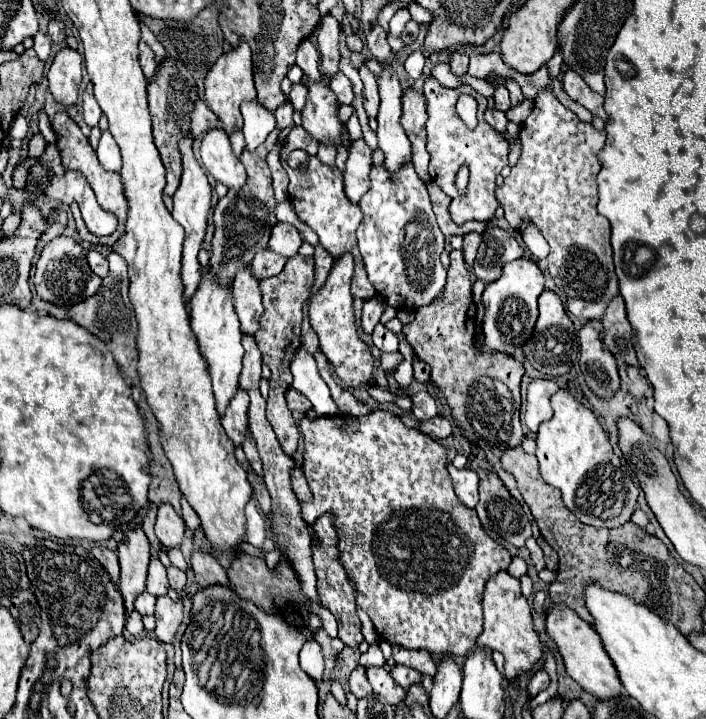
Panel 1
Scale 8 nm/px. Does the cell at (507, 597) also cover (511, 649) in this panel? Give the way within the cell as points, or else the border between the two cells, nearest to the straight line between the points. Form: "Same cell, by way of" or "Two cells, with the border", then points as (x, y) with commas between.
Same cell, by way of (512, 623)

